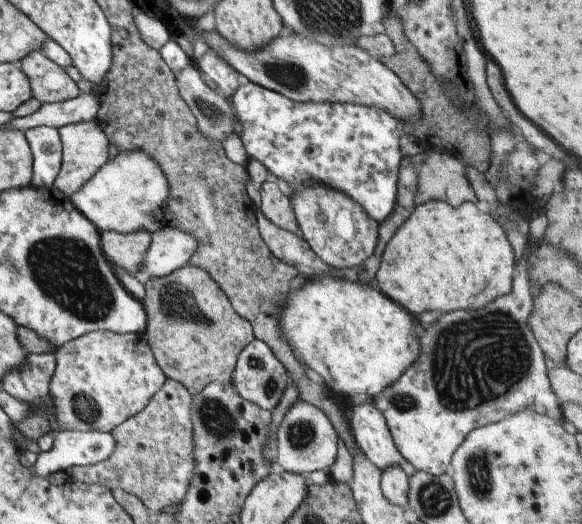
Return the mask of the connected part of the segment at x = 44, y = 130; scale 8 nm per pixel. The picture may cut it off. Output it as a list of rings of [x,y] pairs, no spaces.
[[[41,125],[25,129],[23,134],[32,156],[32,177],[27,187],[51,186],[62,161],[58,130]]]

